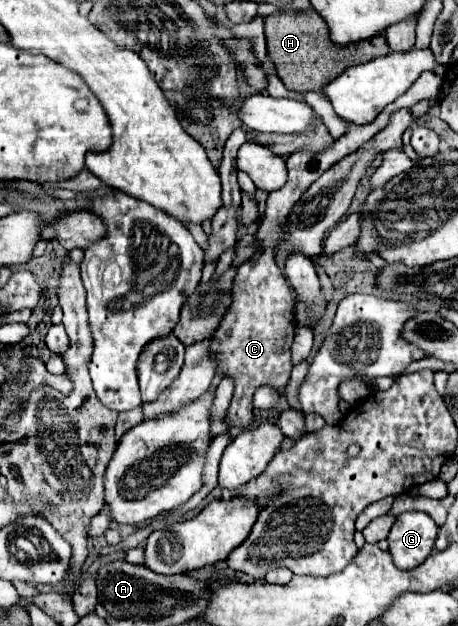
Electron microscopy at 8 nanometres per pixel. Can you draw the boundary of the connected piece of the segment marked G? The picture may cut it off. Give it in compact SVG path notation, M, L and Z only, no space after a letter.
M403 512L389 532L389 554L399 570L411 570L433 552L439 526L425 512Z

